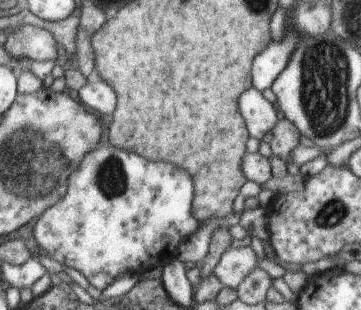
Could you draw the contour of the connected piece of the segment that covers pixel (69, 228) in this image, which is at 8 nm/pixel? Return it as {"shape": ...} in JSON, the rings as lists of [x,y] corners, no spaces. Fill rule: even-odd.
{"shape":[[[112,145],[98,146],[82,159],[76,172],[71,173],[66,194],[54,206],[47,208],[42,213],[42,216],[38,218],[38,222],[36,222],[36,226],[34,226],[33,235],[35,242],[38,243],[42,252],[50,255],[62,265],[75,268],[86,277],[89,284],[103,291],[119,276],[127,272],[140,273],[148,270],[150,267],[165,266],[166,263],[177,258],[179,253],[177,248],[181,245],[181,242],[187,239],[191,234],[194,234],[201,225],[200,222],[193,217],[193,196],[192,180],[190,180],[190,176],[188,176],[184,170],[180,170],[180,168],[176,168],[176,166],[172,166],[172,164],[148,162],[148,160],[136,156],[136,154],[128,154],[128,151],[120,150]]]}

